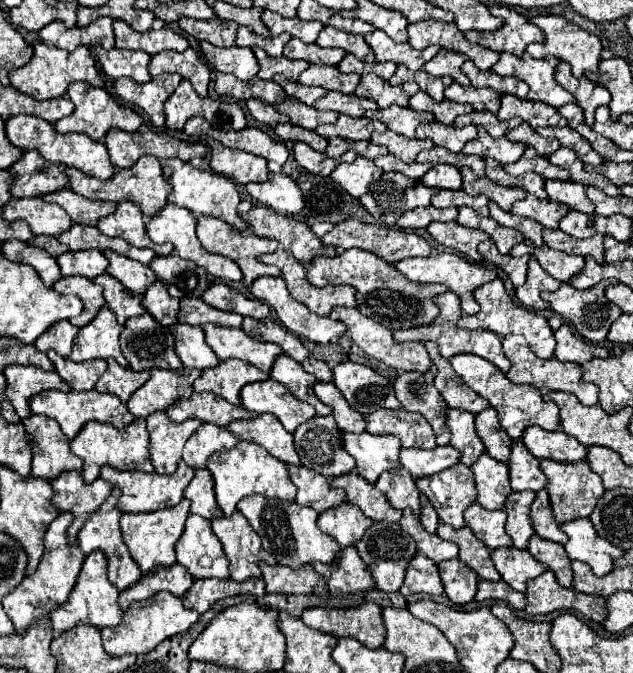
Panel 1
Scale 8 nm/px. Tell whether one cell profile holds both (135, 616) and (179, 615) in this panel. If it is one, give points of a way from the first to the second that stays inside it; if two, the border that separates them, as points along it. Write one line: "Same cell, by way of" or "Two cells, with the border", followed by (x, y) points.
Same cell, by way of (158, 616)

